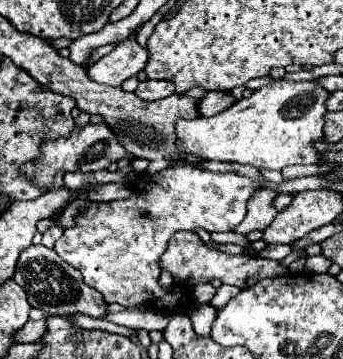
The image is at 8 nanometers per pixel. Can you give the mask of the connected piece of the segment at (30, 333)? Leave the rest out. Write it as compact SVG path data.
M28 320L18 332L16 332L16 342L38 342L42 338L42 334L46 332L46 322L32 322Z

